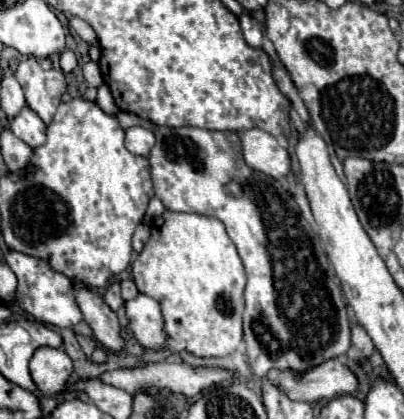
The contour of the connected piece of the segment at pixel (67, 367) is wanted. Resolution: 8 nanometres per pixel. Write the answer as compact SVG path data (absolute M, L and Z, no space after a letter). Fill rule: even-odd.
M41 347L35 351L29 369L37 389L45 397L55 397L65 389L67 379L73 373L73 363L63 349Z

